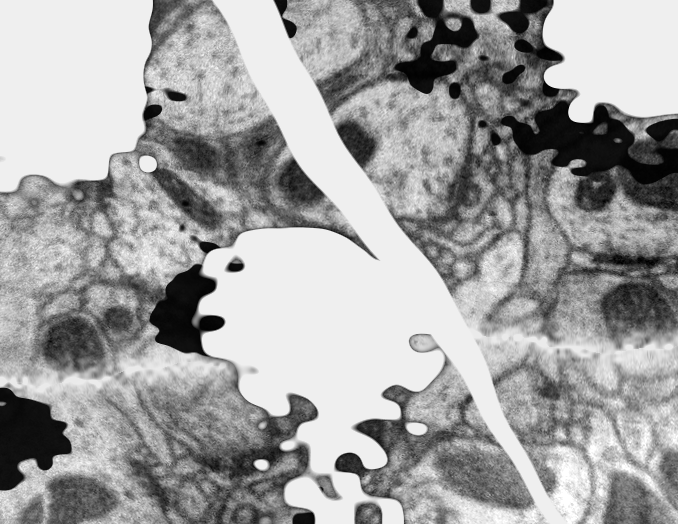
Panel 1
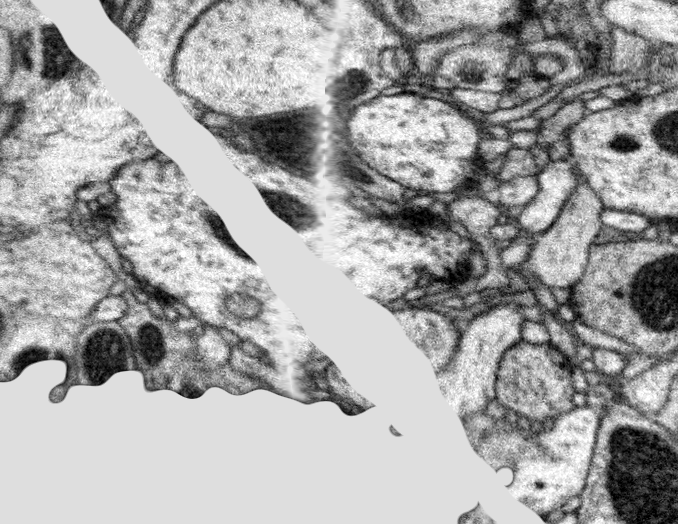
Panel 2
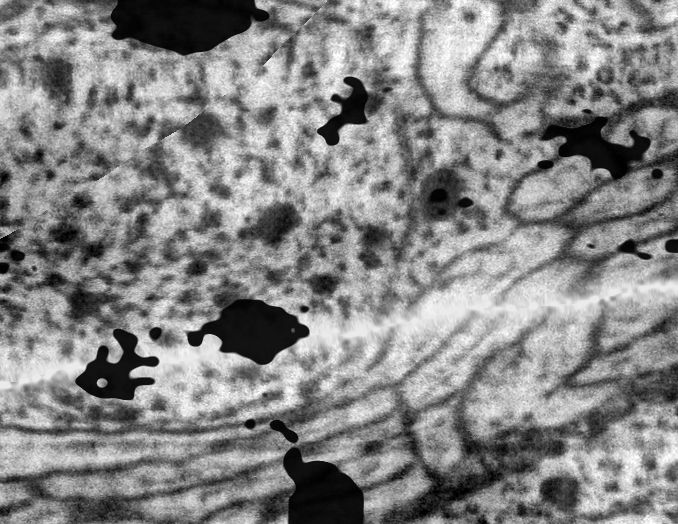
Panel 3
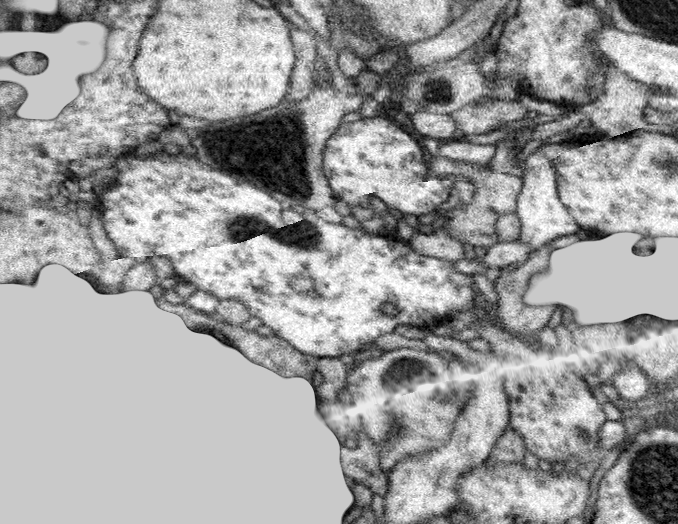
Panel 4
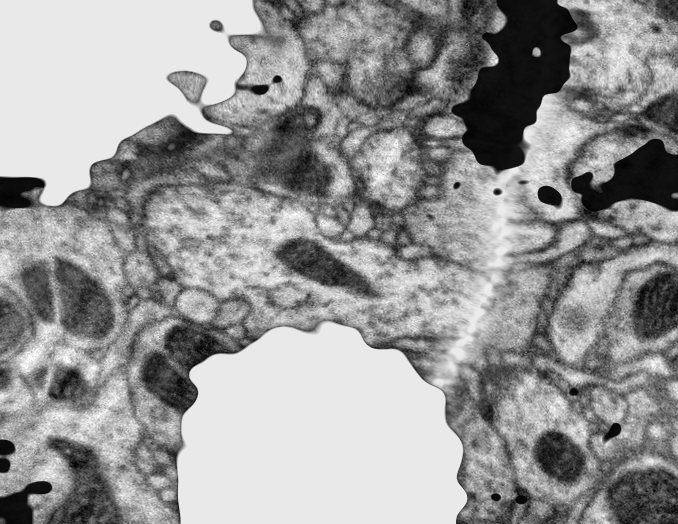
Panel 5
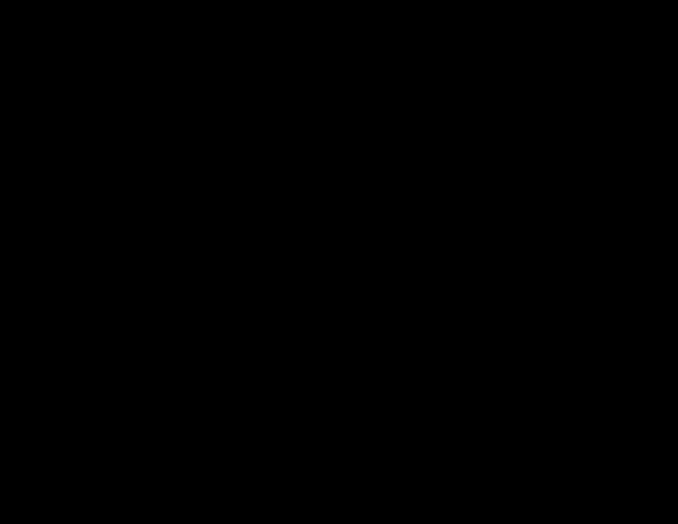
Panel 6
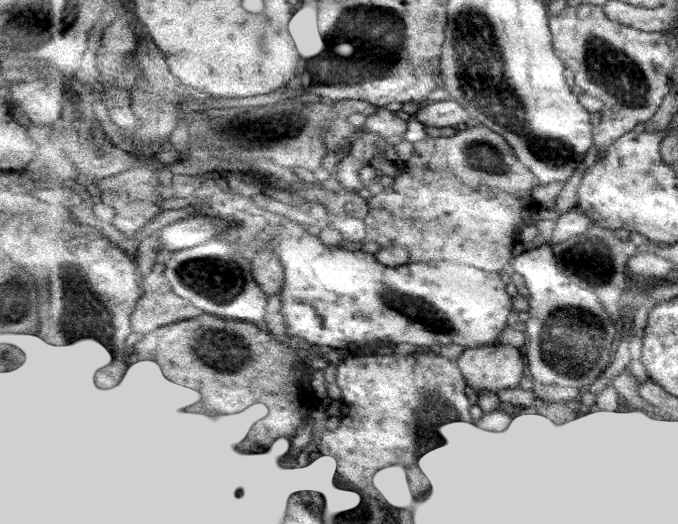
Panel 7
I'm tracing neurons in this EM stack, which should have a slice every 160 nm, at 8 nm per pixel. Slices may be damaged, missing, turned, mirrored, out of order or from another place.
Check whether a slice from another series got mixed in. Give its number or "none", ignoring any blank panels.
3

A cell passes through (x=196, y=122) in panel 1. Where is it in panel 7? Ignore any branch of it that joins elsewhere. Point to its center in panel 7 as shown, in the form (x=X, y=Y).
(x=225, y=30)

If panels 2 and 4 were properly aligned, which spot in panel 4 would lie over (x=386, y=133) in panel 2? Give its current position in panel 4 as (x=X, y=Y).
(x=347, y=162)

